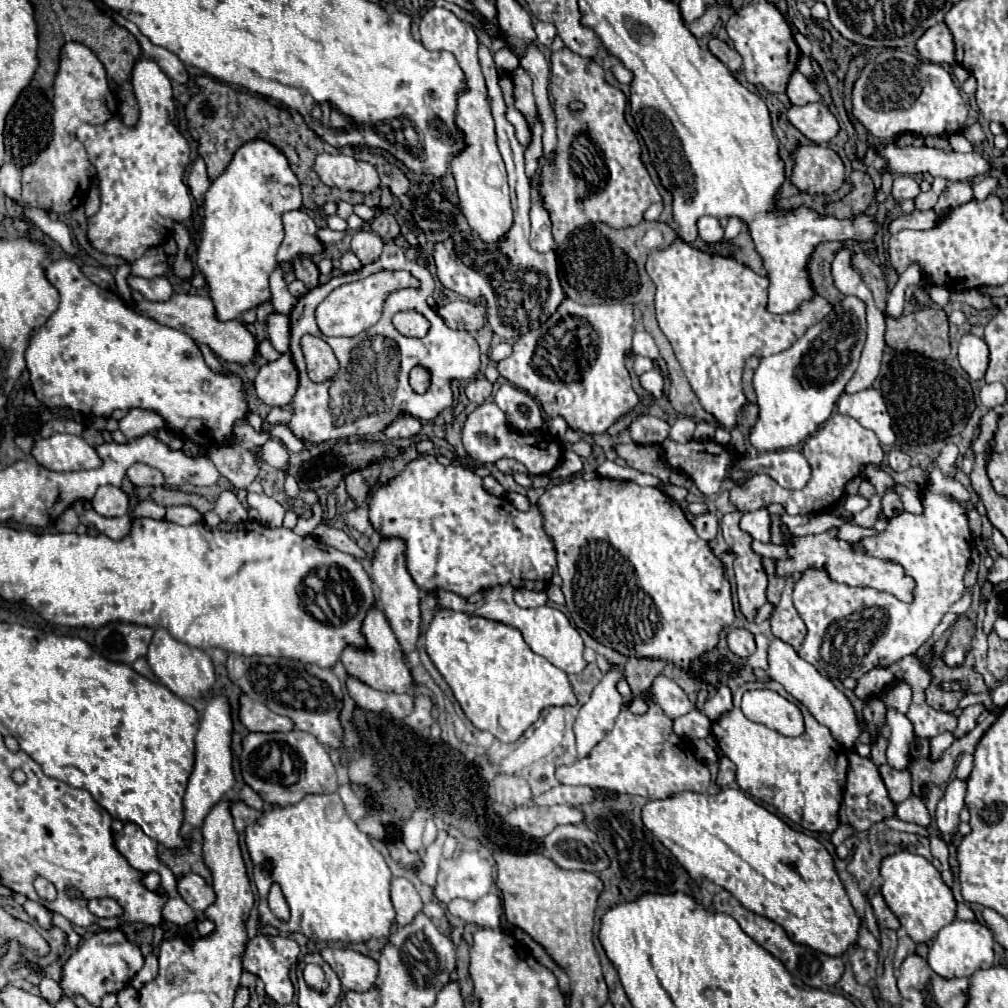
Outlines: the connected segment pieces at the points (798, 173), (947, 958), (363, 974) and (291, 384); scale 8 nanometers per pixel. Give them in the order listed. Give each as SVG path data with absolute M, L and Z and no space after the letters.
M798 144L796 150L792 152L792 160L794 160L794 168L792 168L792 174L790 174L790 182L806 192L806 194L832 194L836 192L844 180L846 180L846 168L844 168L844 162L842 158L838 156L838 152L834 152L832 148L824 148L824 146L818 146L818 144Z
M954 920L948 926L944 926L928 952L928 964L930 968L944 976L944 978L952 978L952 976L970 976L972 972L976 972L976 968L990 968L994 962L994 952L992 952L992 932L986 924L980 922L972 922L972 920Z
M322 948L320 954L330 964L330 968L338 974L346 990L364 992L374 984L378 962L372 960L370 956L350 948Z
M290 354L264 364L254 378L256 394L268 406L288 406L296 394L296 386L298 372Z

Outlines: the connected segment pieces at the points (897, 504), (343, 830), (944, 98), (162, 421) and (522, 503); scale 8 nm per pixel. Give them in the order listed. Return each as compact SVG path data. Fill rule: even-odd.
M894 490L894 492L888 492L888 494L884 496L882 506L884 506L884 516L886 516L886 518L892 518L892 516L896 516L896 514L900 514L900 512L904 510L902 498L900 498L900 494L898 494L896 490Z
M308 794L304 796L298 804L290 804L290 806L268 806L262 816L246 828L246 846L248 846L248 852L250 852L250 858L254 862L254 884L258 888L258 896L260 896L260 902L258 902L258 910L260 910L260 920L264 924L270 924L282 932L302 932L306 934L310 940L314 942L328 942L328 940L340 940L340 942L362 942L362 940L370 940L370 938L380 938L380 936L386 936L390 932L390 926L394 922L394 908L392 908L392 902L390 902L390 880L392 880L392 874L382 858L382 854L372 846L368 834L360 832L356 822L350 820L350 816L346 814L344 810L344 804L340 800L338 794ZM272 884L278 884L282 894L284 894L284 900L290 908L290 920L278 920L270 906L268 906L268 892L272 888Z
M886 50L866 64L852 92L854 118L876 138L892 142L898 134L950 136L962 132L968 108L952 82L948 70L940 64L920 62L902 50Z
M144 408L128 410L128 414L120 420L120 430L128 440L134 440L142 434L158 432L164 428L168 428L166 418L154 410L144 410Z
M510 492L508 493L508 500L520 511L525 512L530 509L531 503L525 495L516 492Z

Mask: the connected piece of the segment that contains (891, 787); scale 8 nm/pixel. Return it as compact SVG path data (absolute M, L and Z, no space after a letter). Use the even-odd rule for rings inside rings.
M882 764L880 766L880 774L882 774L882 780L888 788L888 794L890 798L900 804L904 802L908 796L910 796L910 790L912 790L912 778L910 778L910 770L896 770L888 764Z

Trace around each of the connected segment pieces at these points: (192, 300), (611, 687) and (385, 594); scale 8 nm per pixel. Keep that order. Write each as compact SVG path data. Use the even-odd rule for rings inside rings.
M172 294L172 298L166 302L142 300L138 304L138 310L164 326L170 326L174 330L188 334L196 344L206 344L218 358L222 358L226 362L246 364L246 362L252 362L252 358L256 354L256 340L252 338L248 328L242 326L240 320L218 322L214 316L214 304L208 296L204 298L204 296L192 296L192 294Z
M612 664L592 690L590 700L580 708L580 714L574 722L576 750L580 758L588 756L592 746L598 744L614 728L614 720L624 704L622 694L616 688L620 680L624 680L624 672L620 666Z
M388 538L380 540L376 556L372 560L372 580L374 580L374 590L378 592L376 598L380 600L380 606L386 614L386 620L390 628L394 630L404 654L408 656L410 652L416 650L418 638L420 638L420 628L422 628L422 612L420 612L420 598L422 592L414 584L412 576L406 570L406 558L404 558L404 542L398 538Z

